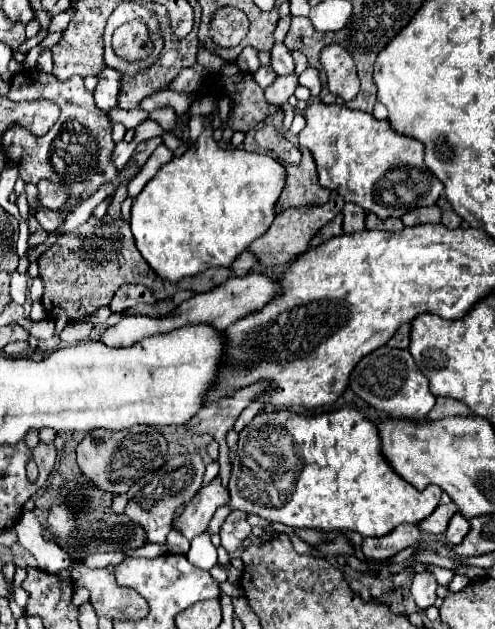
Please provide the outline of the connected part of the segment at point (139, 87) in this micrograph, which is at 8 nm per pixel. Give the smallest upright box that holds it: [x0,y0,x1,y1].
[119,22,197,110]

